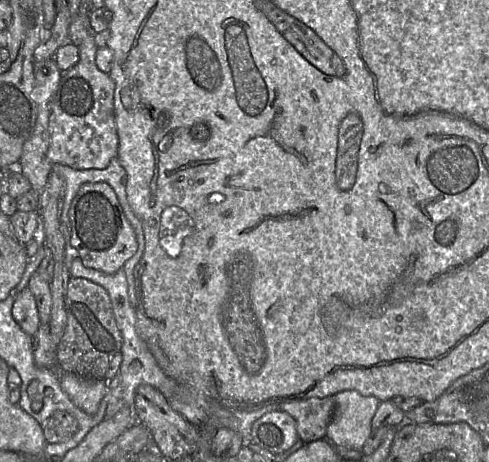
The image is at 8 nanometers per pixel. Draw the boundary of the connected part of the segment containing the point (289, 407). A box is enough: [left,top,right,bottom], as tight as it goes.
[279,395,335,443]

